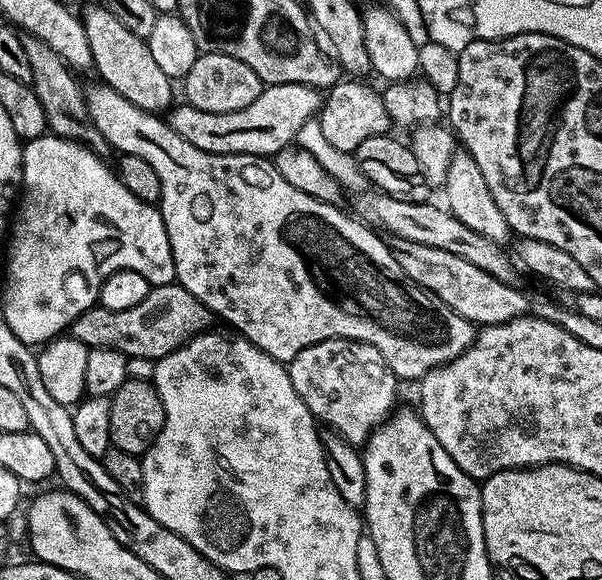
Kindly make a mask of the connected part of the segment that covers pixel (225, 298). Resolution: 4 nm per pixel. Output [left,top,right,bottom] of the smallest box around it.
[85,85,475,380]

